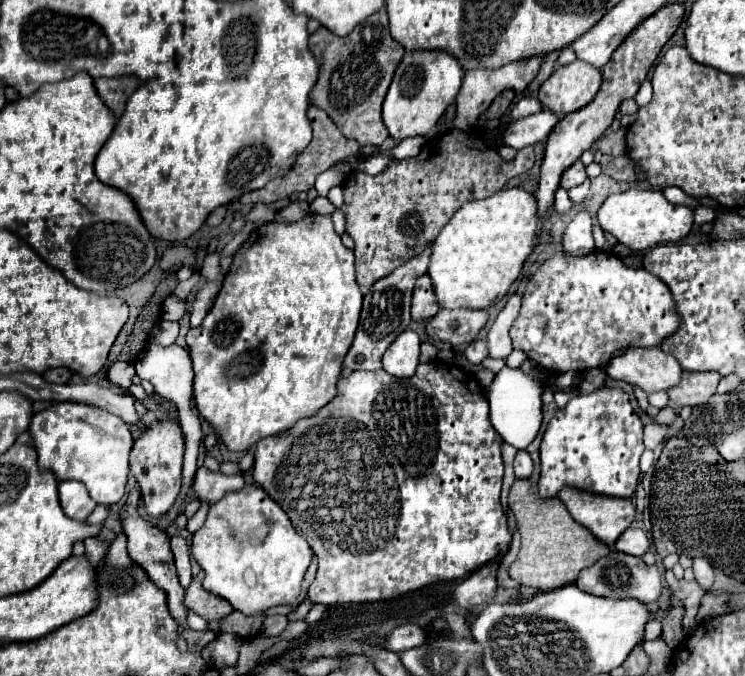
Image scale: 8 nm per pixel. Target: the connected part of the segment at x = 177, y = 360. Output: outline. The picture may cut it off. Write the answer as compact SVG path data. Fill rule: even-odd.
M150 344L148 350L144 352L144 356L136 362L136 374L142 380L150 380L154 386L154 392L162 398L172 400L178 406L178 420L182 424L184 436L186 436L186 456L184 456L184 488L188 490L192 486L192 478L196 474L196 458L198 458L198 448L202 442L202 430L200 430L200 418L198 414L190 408L190 400L192 400L192 380L194 380L194 372L192 372L192 360L188 356L188 350L184 350L178 344L172 346L158 346L158 344Z

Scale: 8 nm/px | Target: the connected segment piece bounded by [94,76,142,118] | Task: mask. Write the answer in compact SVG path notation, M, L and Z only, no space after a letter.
M122 76L122 78L98 78L94 80L96 92L108 110L120 118L124 114L126 102L134 90L138 90L142 82L136 76Z

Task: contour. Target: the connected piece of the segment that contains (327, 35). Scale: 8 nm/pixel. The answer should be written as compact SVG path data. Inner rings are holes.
M386 10L374 12L344 38L334 36L326 28L318 28L310 36L310 52L320 66L318 82L310 92L310 102L334 118L334 124L346 138L380 146L388 138L388 130L382 122L382 102L394 70L404 56L404 48L388 34Z

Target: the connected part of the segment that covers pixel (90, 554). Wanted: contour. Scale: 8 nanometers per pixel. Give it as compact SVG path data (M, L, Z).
M92 537L83 540L86 557L93 565L99 564L105 555L107 545L99 545L99 542L99 539Z

